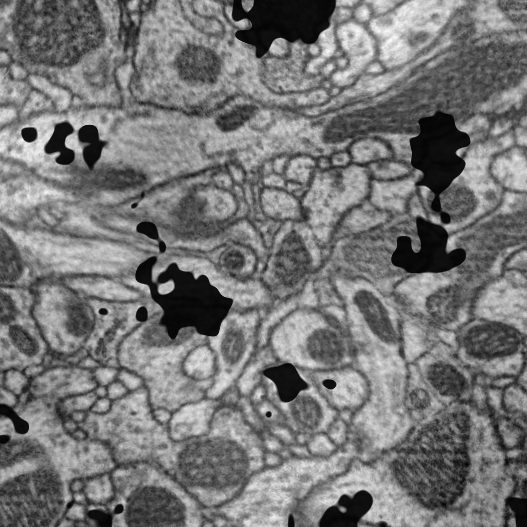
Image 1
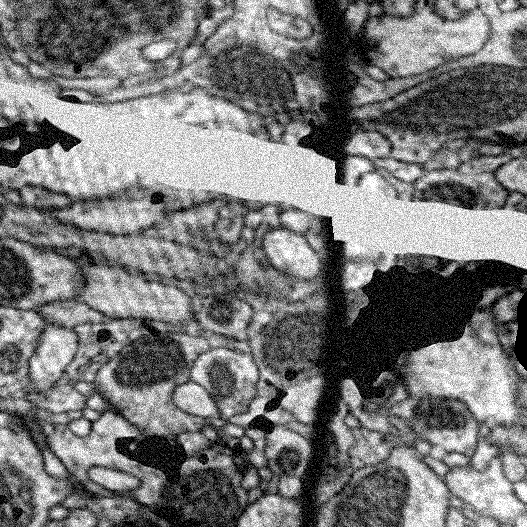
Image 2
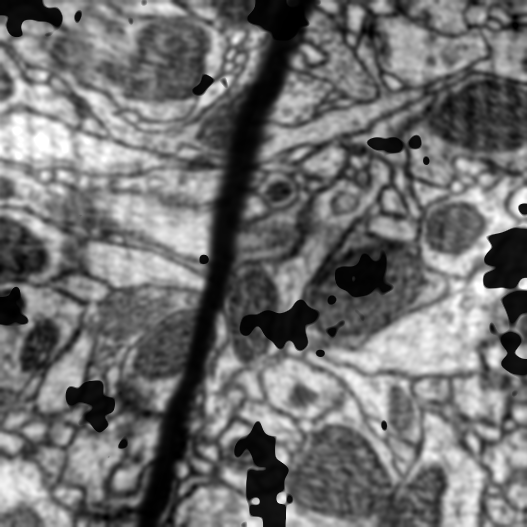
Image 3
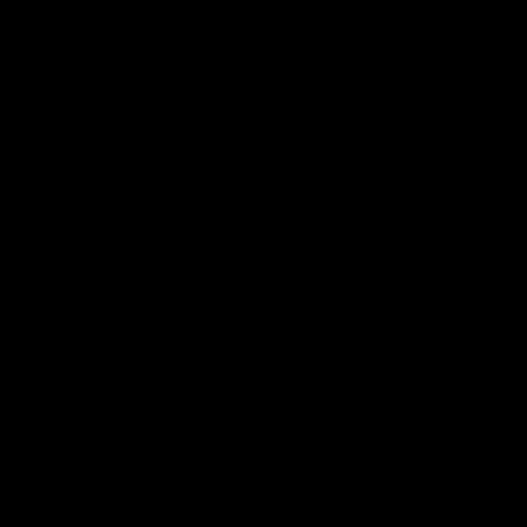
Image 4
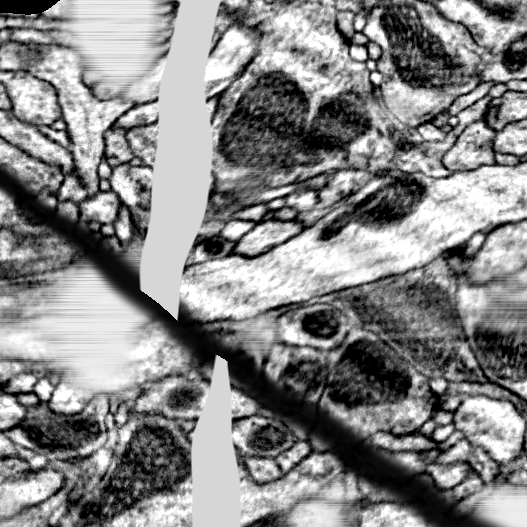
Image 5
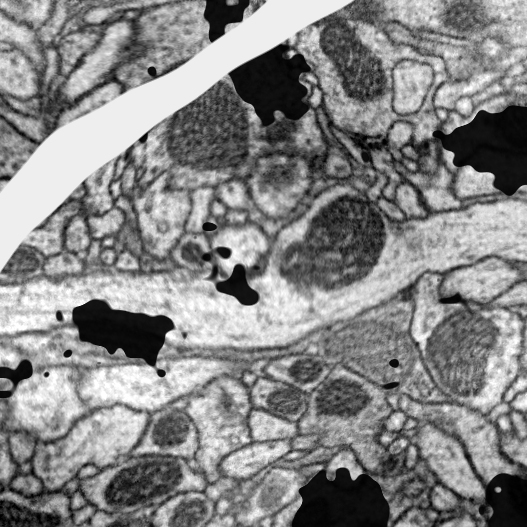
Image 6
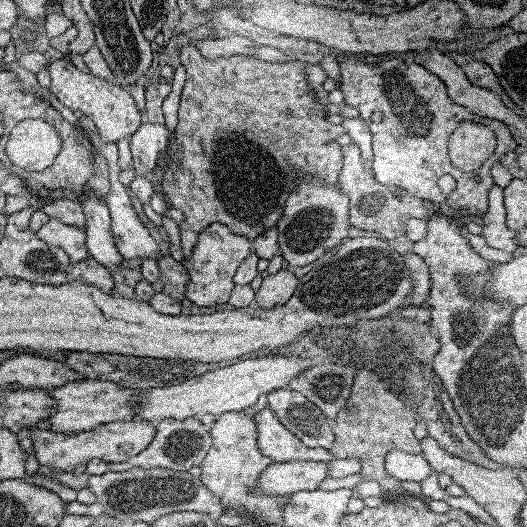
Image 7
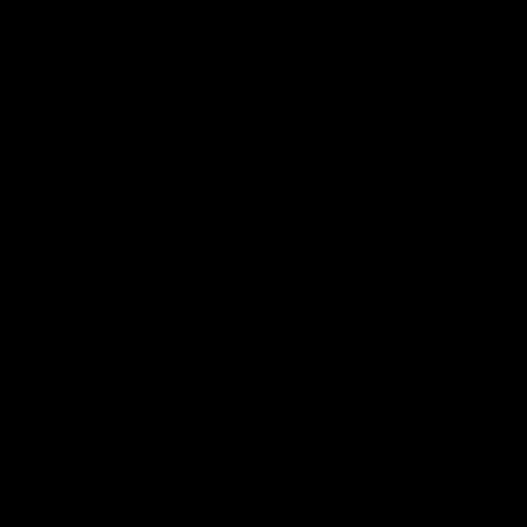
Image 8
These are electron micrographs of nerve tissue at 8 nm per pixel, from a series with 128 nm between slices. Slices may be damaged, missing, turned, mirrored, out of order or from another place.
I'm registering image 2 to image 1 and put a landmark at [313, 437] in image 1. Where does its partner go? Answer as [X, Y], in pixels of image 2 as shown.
[288, 477]

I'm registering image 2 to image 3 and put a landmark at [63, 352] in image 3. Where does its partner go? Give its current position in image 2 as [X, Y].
[37, 364]

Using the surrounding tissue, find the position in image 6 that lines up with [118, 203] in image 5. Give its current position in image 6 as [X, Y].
[132, 214]

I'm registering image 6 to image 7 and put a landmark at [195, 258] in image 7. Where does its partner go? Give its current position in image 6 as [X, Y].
[145, 213]

